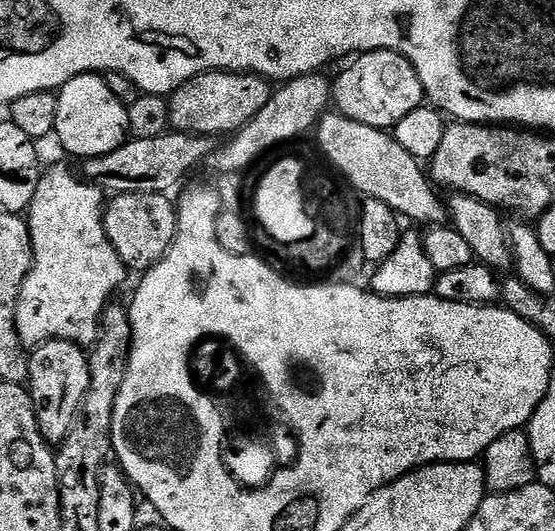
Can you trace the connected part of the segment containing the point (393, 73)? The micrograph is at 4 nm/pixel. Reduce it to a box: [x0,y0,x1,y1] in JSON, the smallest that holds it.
[332,50,426,131]

